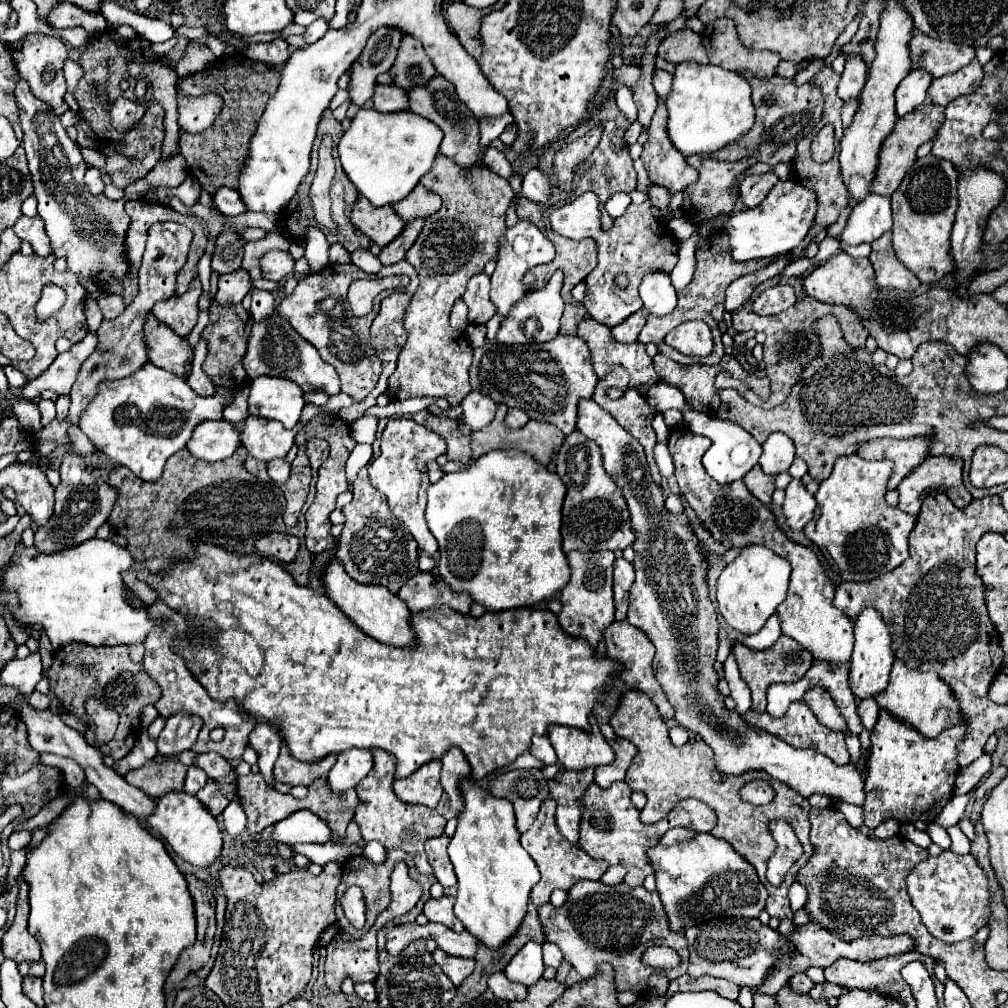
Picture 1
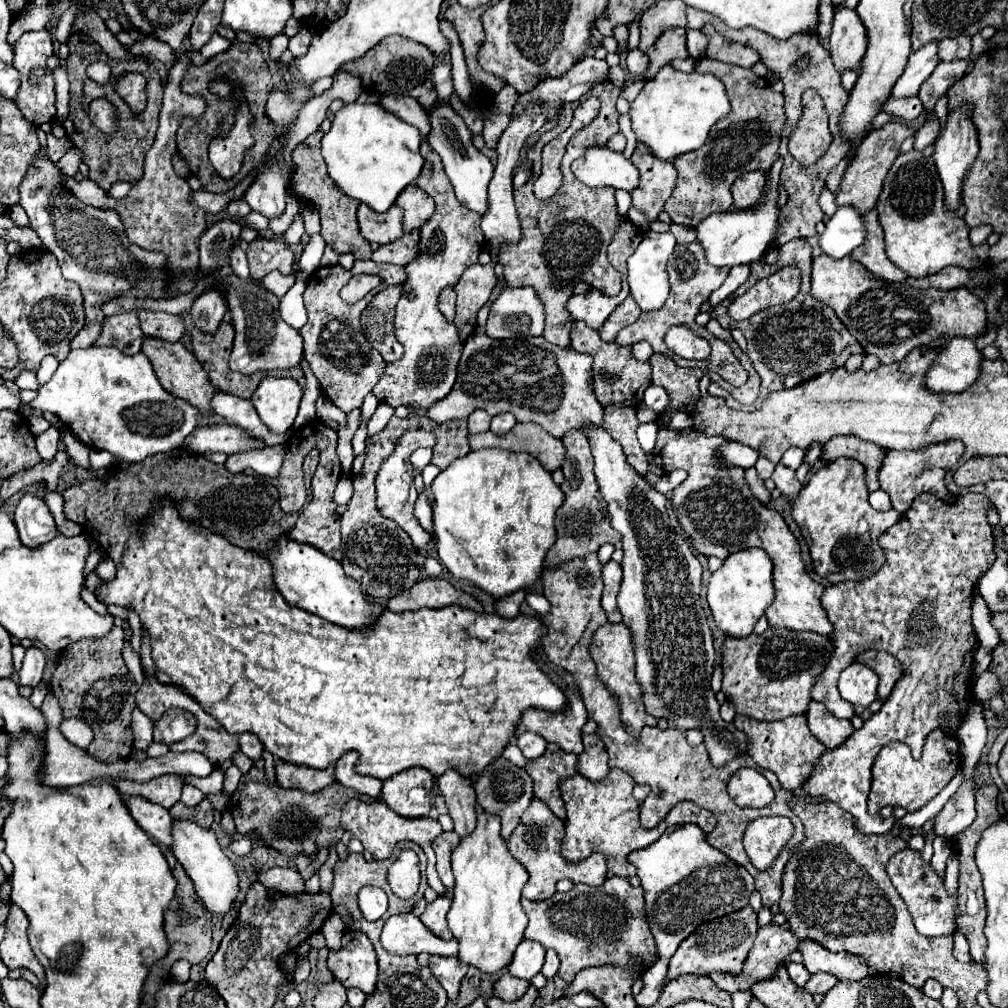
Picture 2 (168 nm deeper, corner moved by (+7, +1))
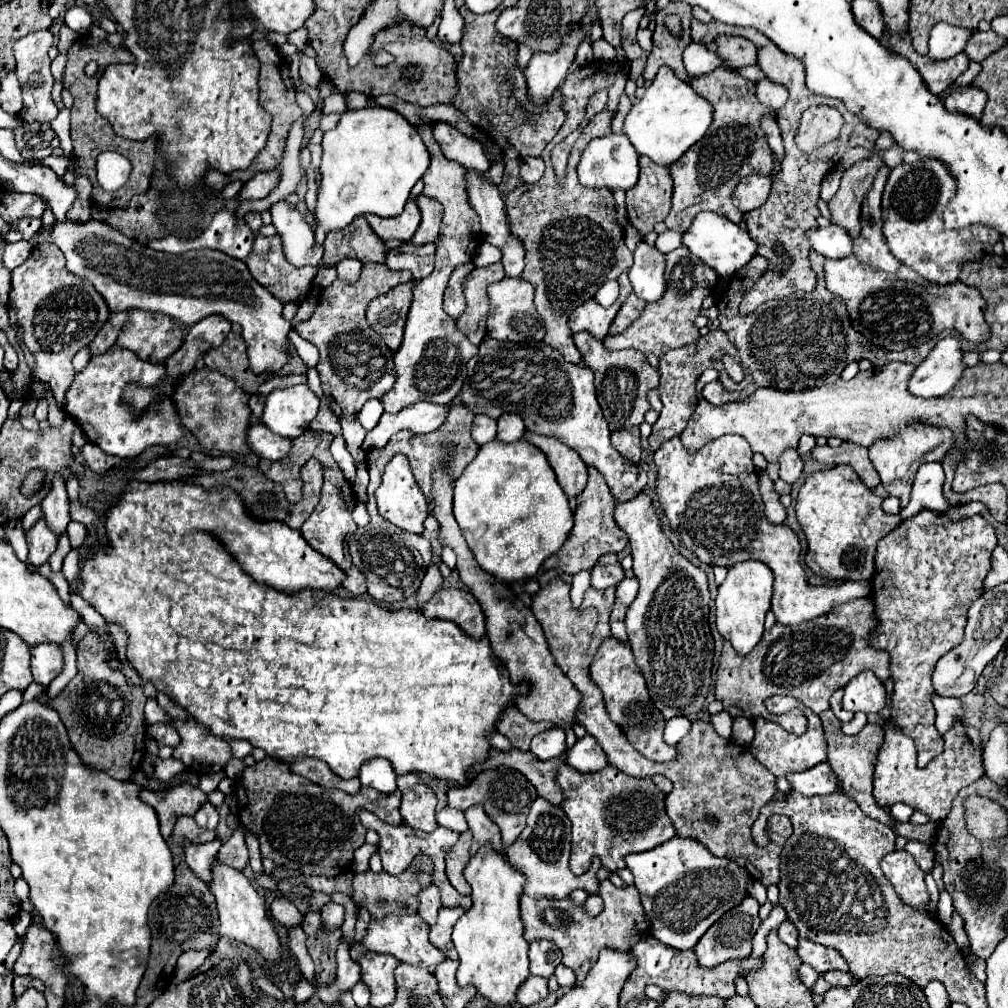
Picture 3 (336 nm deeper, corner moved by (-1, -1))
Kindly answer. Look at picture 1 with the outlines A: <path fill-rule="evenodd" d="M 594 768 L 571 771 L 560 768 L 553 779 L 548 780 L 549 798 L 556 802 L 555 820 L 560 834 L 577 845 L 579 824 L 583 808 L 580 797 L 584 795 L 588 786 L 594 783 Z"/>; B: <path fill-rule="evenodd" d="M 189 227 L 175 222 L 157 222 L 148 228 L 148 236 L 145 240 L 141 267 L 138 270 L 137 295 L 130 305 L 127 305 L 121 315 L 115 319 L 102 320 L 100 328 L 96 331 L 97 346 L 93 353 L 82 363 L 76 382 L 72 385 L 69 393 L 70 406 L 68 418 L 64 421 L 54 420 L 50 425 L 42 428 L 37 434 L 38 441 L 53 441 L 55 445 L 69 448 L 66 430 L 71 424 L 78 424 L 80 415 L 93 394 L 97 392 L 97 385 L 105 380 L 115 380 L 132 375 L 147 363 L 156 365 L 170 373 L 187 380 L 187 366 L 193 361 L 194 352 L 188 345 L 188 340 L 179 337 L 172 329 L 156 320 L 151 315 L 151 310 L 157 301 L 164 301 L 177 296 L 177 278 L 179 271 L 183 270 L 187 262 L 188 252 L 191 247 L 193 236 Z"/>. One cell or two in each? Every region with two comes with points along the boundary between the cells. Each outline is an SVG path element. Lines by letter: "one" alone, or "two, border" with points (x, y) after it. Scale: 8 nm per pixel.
A: one
B: two, border (150, 314), (146, 317), (142, 330), (148, 359)

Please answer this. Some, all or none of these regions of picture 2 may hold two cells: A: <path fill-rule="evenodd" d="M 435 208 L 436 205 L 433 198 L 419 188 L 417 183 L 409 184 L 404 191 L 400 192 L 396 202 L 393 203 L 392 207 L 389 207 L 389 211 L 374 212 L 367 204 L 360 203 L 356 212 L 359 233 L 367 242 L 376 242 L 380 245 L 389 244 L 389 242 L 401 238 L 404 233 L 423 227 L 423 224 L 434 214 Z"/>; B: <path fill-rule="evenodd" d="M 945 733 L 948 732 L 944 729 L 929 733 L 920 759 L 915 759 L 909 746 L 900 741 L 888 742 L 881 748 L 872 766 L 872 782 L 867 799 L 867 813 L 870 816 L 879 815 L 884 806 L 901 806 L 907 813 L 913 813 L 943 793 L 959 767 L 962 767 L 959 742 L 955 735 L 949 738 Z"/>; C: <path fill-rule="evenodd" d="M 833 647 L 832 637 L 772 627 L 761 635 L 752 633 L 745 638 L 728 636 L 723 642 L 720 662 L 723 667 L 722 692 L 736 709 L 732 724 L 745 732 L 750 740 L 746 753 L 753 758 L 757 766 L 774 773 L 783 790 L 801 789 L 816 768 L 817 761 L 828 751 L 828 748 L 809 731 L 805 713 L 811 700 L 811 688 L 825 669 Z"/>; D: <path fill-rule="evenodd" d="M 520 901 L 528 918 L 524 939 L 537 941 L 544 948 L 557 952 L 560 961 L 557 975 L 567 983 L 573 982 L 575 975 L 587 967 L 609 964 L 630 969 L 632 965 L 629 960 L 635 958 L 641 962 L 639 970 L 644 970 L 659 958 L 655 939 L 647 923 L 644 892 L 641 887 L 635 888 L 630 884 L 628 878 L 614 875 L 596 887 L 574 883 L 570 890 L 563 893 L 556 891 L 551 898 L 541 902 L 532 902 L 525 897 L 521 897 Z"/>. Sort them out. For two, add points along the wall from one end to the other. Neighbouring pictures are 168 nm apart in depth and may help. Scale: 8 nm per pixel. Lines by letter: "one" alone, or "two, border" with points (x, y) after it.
A: two, border (393, 203), (402, 209), (401, 227), (404, 232)
B: one
C: two, border (736, 713), (742, 713), (758, 720), (781, 719), (791, 714), (802, 713), (804, 715)
D: one

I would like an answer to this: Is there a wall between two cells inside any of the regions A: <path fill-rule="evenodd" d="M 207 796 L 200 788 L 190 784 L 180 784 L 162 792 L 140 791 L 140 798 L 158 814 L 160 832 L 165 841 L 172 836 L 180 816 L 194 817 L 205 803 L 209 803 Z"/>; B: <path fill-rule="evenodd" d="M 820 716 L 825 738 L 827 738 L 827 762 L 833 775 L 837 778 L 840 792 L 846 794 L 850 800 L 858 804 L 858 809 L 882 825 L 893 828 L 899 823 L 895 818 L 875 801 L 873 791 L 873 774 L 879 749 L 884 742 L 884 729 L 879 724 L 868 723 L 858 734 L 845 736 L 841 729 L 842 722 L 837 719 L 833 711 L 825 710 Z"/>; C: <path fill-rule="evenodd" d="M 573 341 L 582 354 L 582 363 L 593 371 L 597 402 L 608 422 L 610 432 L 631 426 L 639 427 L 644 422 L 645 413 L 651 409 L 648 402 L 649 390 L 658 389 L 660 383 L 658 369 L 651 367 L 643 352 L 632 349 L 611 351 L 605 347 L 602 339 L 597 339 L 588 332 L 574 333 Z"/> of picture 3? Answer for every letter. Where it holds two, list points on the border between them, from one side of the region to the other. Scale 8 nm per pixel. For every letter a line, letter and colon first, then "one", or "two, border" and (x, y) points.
A: one
B: one
C: one

